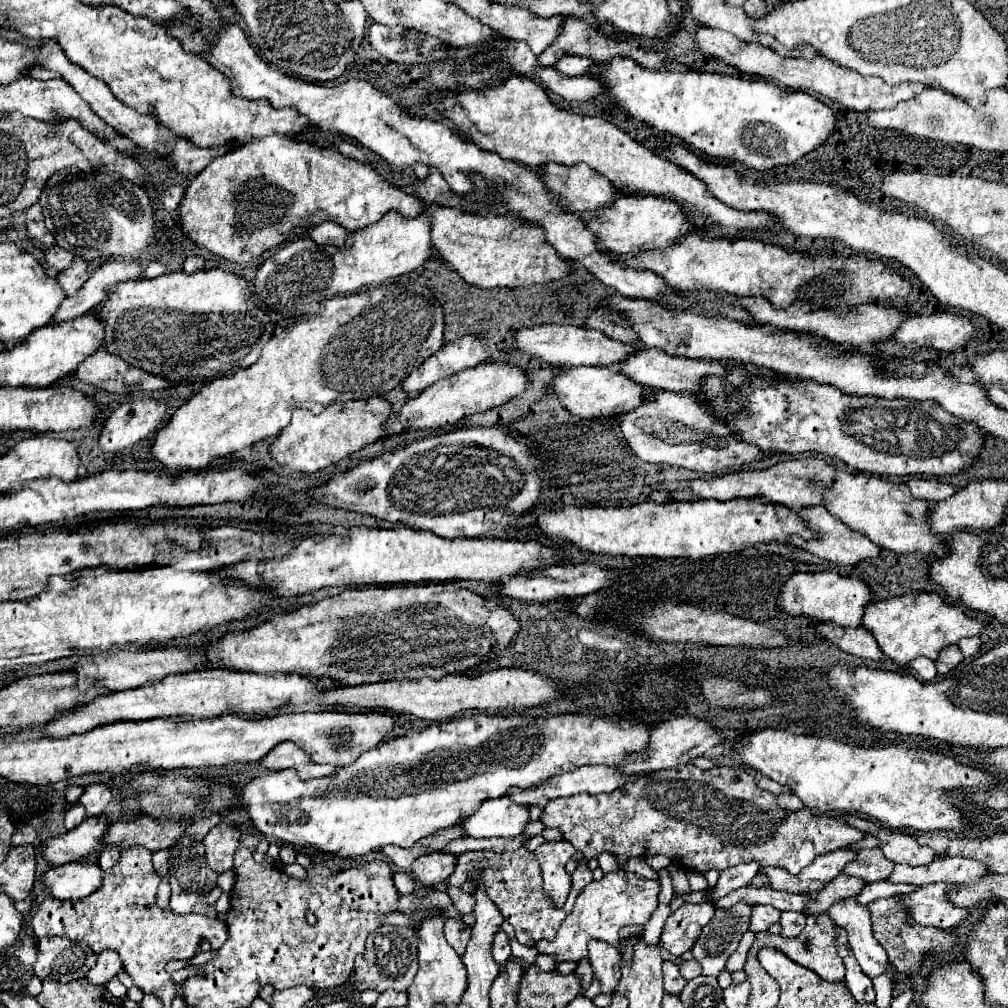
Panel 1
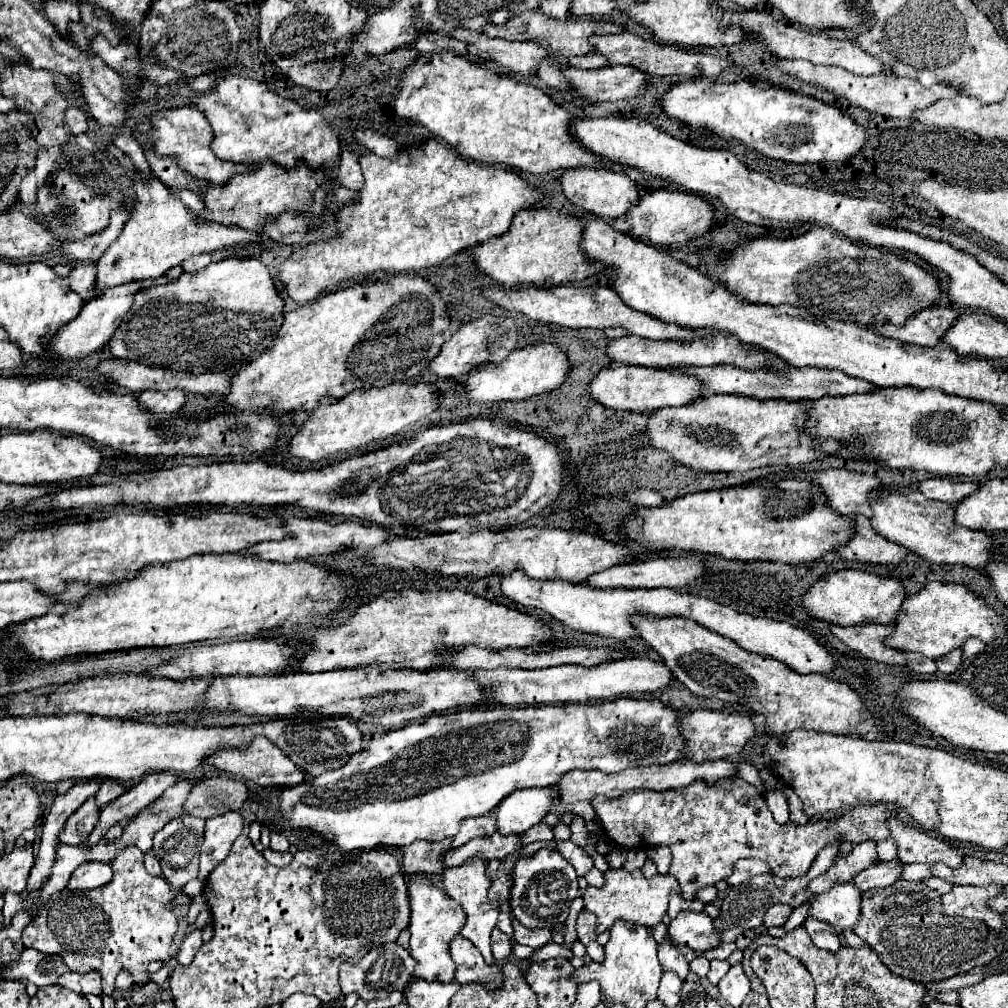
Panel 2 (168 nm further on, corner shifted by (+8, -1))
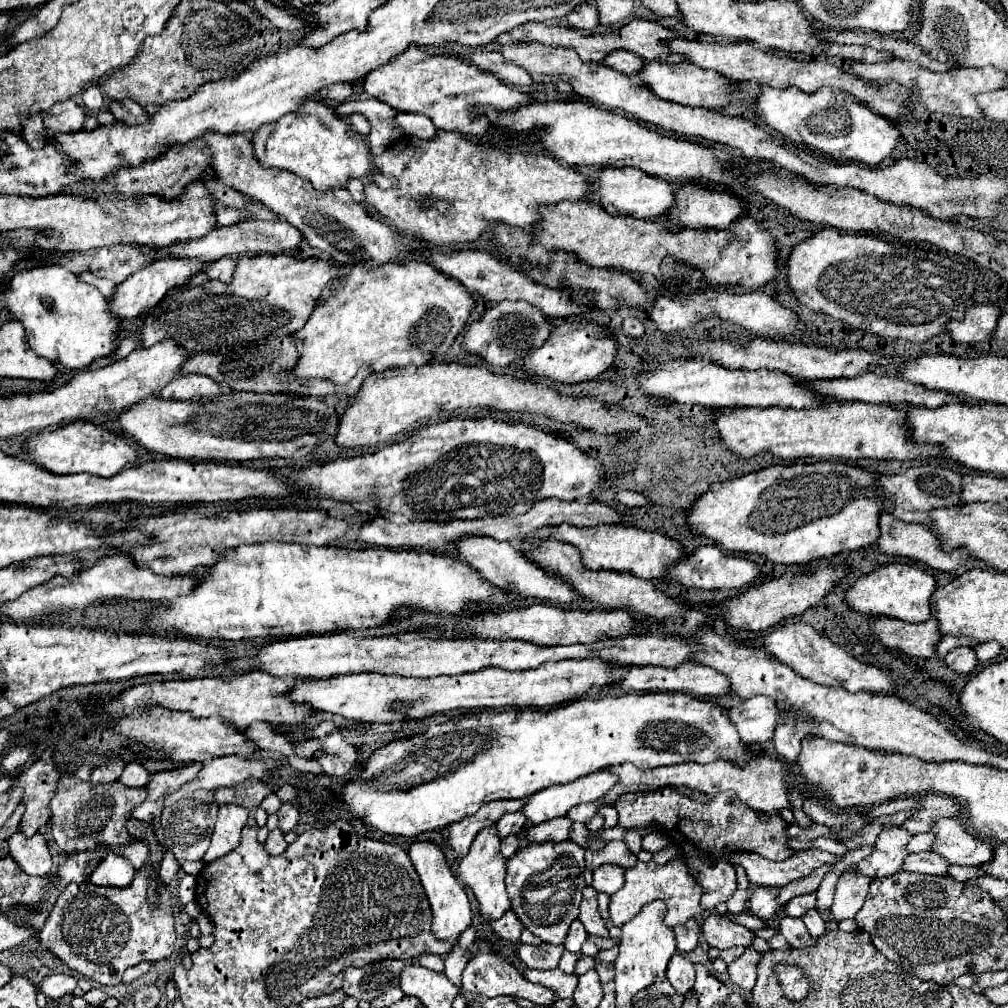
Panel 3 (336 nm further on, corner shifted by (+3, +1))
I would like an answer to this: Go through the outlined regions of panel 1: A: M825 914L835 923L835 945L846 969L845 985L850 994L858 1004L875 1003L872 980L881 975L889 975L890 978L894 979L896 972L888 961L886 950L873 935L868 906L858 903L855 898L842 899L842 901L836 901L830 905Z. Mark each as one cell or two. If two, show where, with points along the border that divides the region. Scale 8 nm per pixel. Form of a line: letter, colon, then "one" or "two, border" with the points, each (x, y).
A: two, border (835, 926), (839, 925), (845, 931), (850, 951), (861, 970), (871, 980)

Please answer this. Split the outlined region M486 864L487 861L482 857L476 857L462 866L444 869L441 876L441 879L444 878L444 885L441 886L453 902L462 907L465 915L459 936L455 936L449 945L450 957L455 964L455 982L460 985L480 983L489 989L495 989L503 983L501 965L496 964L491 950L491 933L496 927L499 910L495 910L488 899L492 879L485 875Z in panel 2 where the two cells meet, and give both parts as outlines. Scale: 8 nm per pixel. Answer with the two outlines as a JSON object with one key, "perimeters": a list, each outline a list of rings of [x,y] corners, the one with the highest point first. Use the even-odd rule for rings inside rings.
{"perimeters":[[[[476,857],[465,862],[462,866],[444,869],[441,876],[441,879],[444,878],[444,885],[441,884],[441,886],[453,902],[462,907],[465,915],[465,922],[459,930],[459,935],[467,938],[477,948],[479,954],[482,954],[485,964],[490,966],[496,964],[491,950],[491,933],[496,927],[499,910],[495,910],[495,906],[491,905],[488,899],[488,889],[491,886],[492,879],[485,875],[486,864],[487,861],[482,857]]],[[[455,936],[450,942],[449,952],[455,964],[455,982],[460,985],[480,983],[495,989],[503,983],[501,965],[485,964],[482,954],[467,938]]]]}

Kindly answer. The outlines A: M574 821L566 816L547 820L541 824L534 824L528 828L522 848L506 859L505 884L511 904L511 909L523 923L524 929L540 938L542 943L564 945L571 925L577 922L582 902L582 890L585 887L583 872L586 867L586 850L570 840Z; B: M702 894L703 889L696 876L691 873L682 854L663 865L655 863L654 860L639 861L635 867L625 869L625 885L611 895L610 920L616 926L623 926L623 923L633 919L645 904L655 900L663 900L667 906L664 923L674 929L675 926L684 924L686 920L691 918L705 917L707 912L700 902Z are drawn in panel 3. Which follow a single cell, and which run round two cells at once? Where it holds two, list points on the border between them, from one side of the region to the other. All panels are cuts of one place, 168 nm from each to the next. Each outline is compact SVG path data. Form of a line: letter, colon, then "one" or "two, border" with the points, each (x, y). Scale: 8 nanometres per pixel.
A: two, border (569, 839), (562, 841), (549, 839), (525, 843)
B: one

